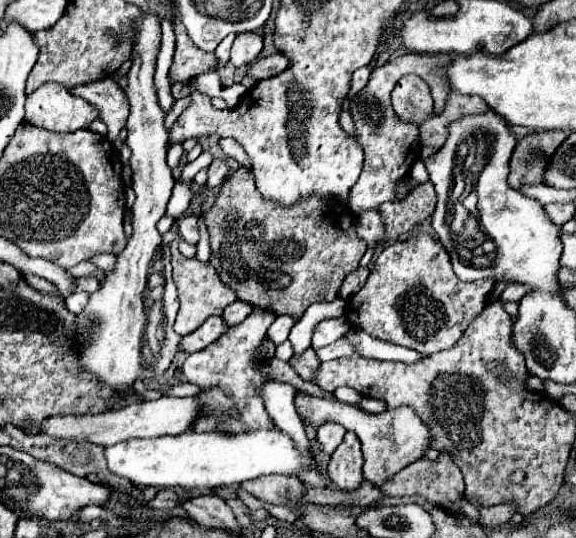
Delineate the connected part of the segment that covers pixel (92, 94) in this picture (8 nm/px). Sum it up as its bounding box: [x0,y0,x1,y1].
[70,78,128,150]

